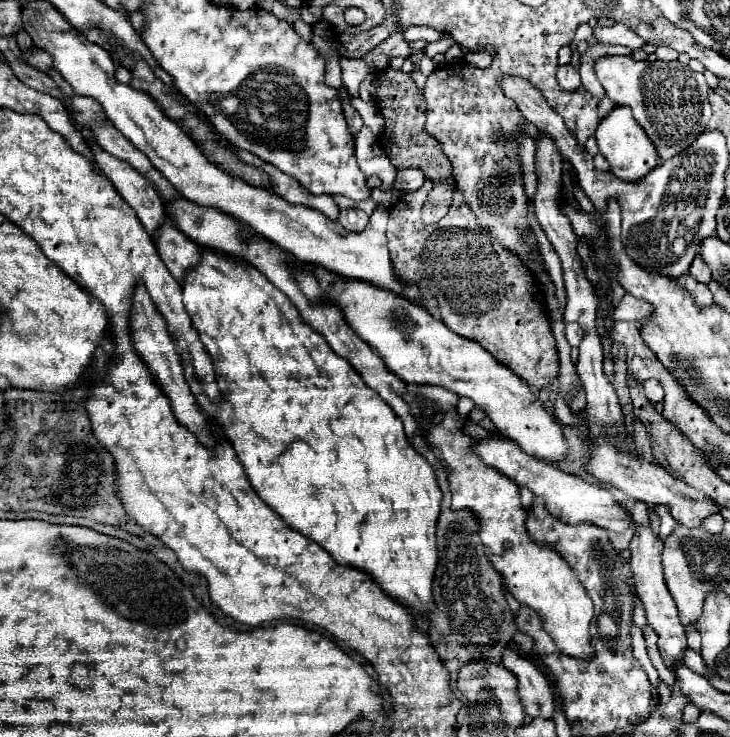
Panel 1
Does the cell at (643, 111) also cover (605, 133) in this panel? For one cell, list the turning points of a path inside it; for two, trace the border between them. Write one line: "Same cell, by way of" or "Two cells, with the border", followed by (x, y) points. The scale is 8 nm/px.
Two cells, with the border (616, 105), (627, 106), (629, 109), (632, 109), (636, 122), (644, 129), (648, 138), (656, 147), (660, 162)

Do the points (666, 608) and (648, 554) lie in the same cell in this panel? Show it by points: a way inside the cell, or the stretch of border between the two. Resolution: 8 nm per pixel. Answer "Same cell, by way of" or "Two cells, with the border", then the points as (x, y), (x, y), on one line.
Same cell, by way of (656, 581)

